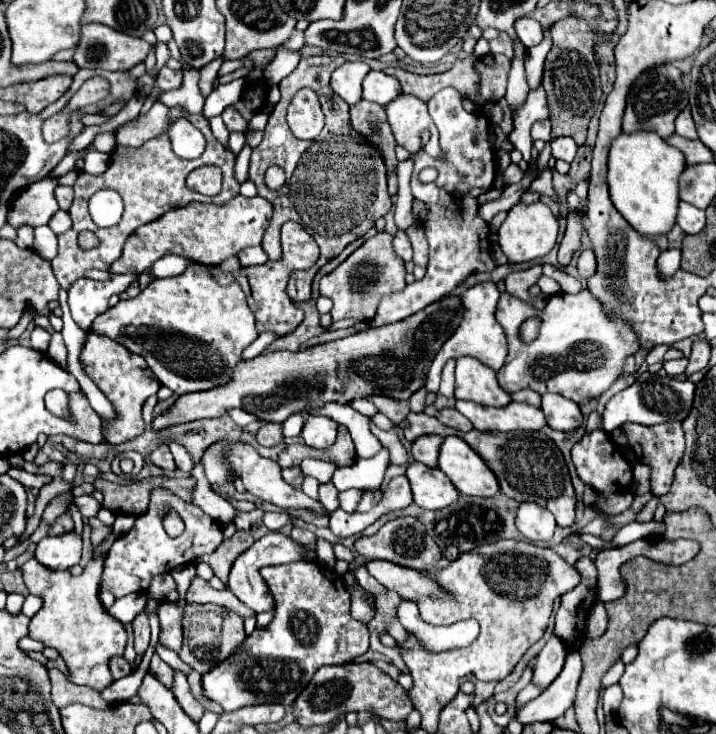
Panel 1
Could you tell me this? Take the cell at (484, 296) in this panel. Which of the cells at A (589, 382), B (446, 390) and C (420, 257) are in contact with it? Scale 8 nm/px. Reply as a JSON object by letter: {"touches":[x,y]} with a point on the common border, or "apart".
{"A":{"touches":[503,331]},"B":{"touches":[443,368]},"C":"apart"}

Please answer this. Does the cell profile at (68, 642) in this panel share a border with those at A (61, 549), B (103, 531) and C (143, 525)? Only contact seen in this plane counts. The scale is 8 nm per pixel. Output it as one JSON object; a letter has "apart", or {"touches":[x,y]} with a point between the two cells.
{"A":{"touches":[49,569]},"B":{"touches":[105,538]},"C":{"touches":[102,564]}}

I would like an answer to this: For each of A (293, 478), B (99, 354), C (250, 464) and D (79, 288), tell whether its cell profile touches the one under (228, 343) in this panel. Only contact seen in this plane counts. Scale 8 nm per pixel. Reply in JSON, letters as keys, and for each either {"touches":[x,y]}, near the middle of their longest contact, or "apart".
{"A":"apart","B":{"touches":[129,351]},"C":"apart","D":{"touches":[96,317]}}

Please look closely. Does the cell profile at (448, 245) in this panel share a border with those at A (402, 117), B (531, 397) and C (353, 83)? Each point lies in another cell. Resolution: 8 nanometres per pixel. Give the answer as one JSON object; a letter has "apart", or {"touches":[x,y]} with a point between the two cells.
{"A":{"touches":[438,135]},"B":"apart","C":"apart"}

